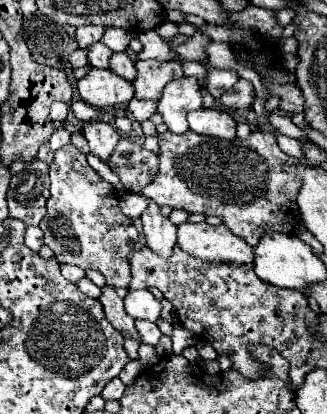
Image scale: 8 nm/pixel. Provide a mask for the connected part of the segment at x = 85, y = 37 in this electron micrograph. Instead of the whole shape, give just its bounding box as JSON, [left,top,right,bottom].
[75,26,103,48]

